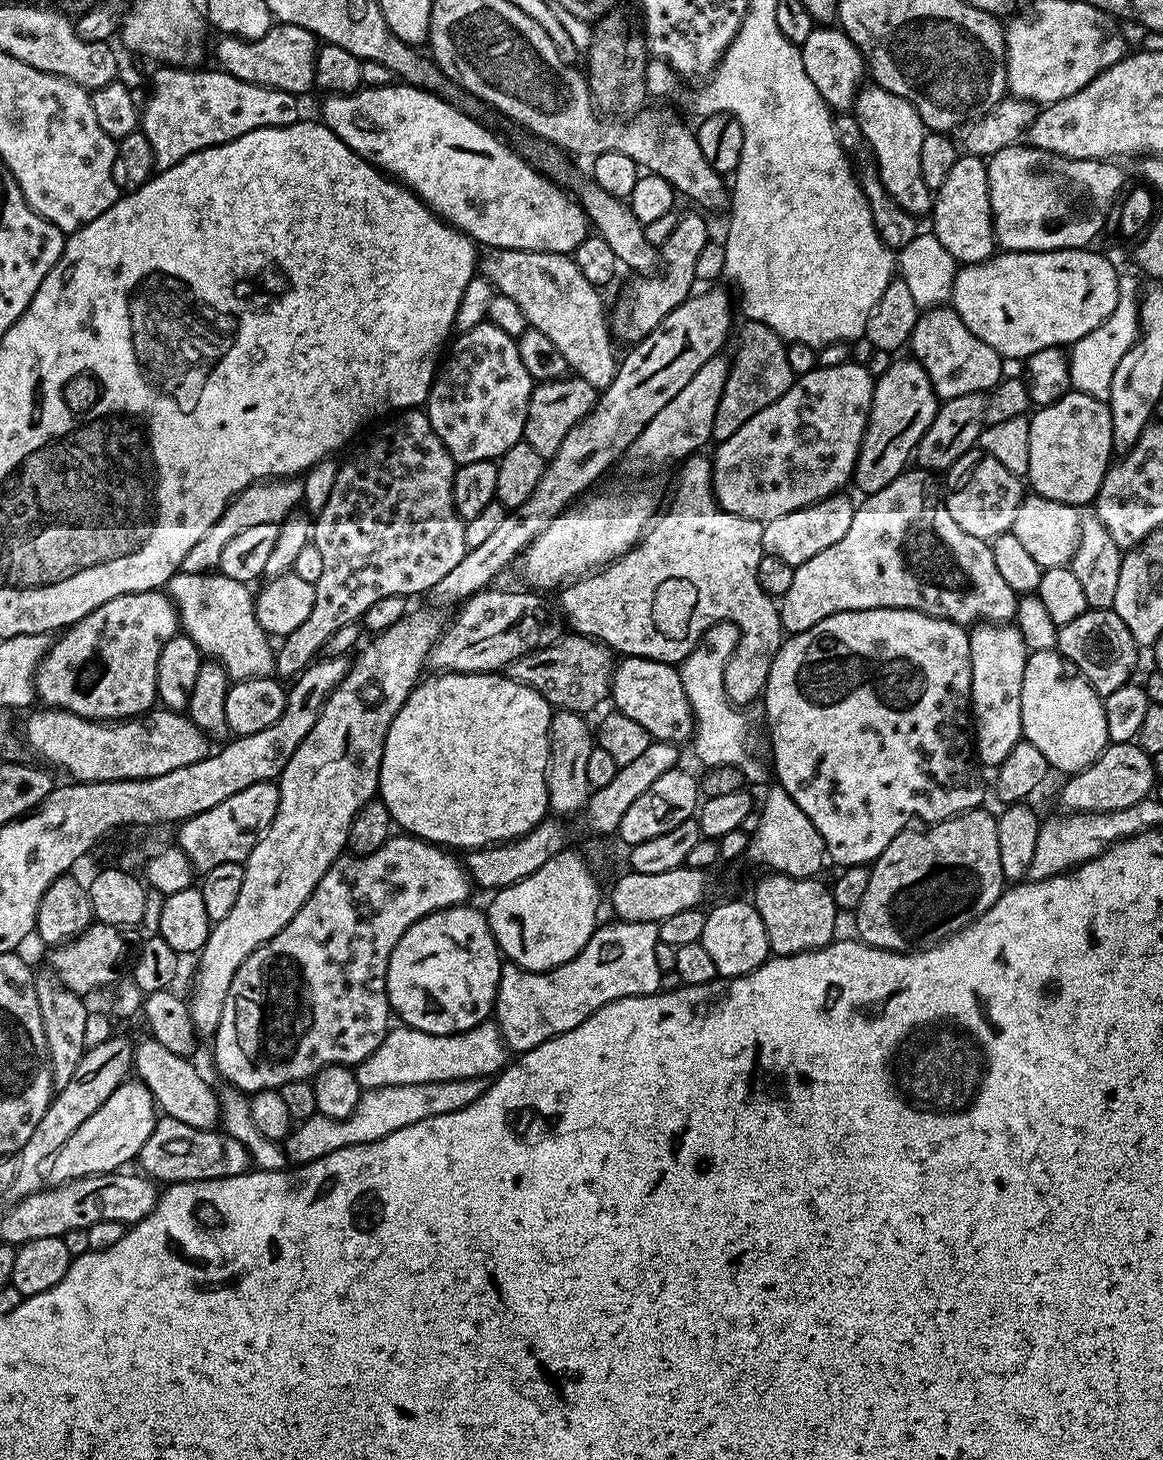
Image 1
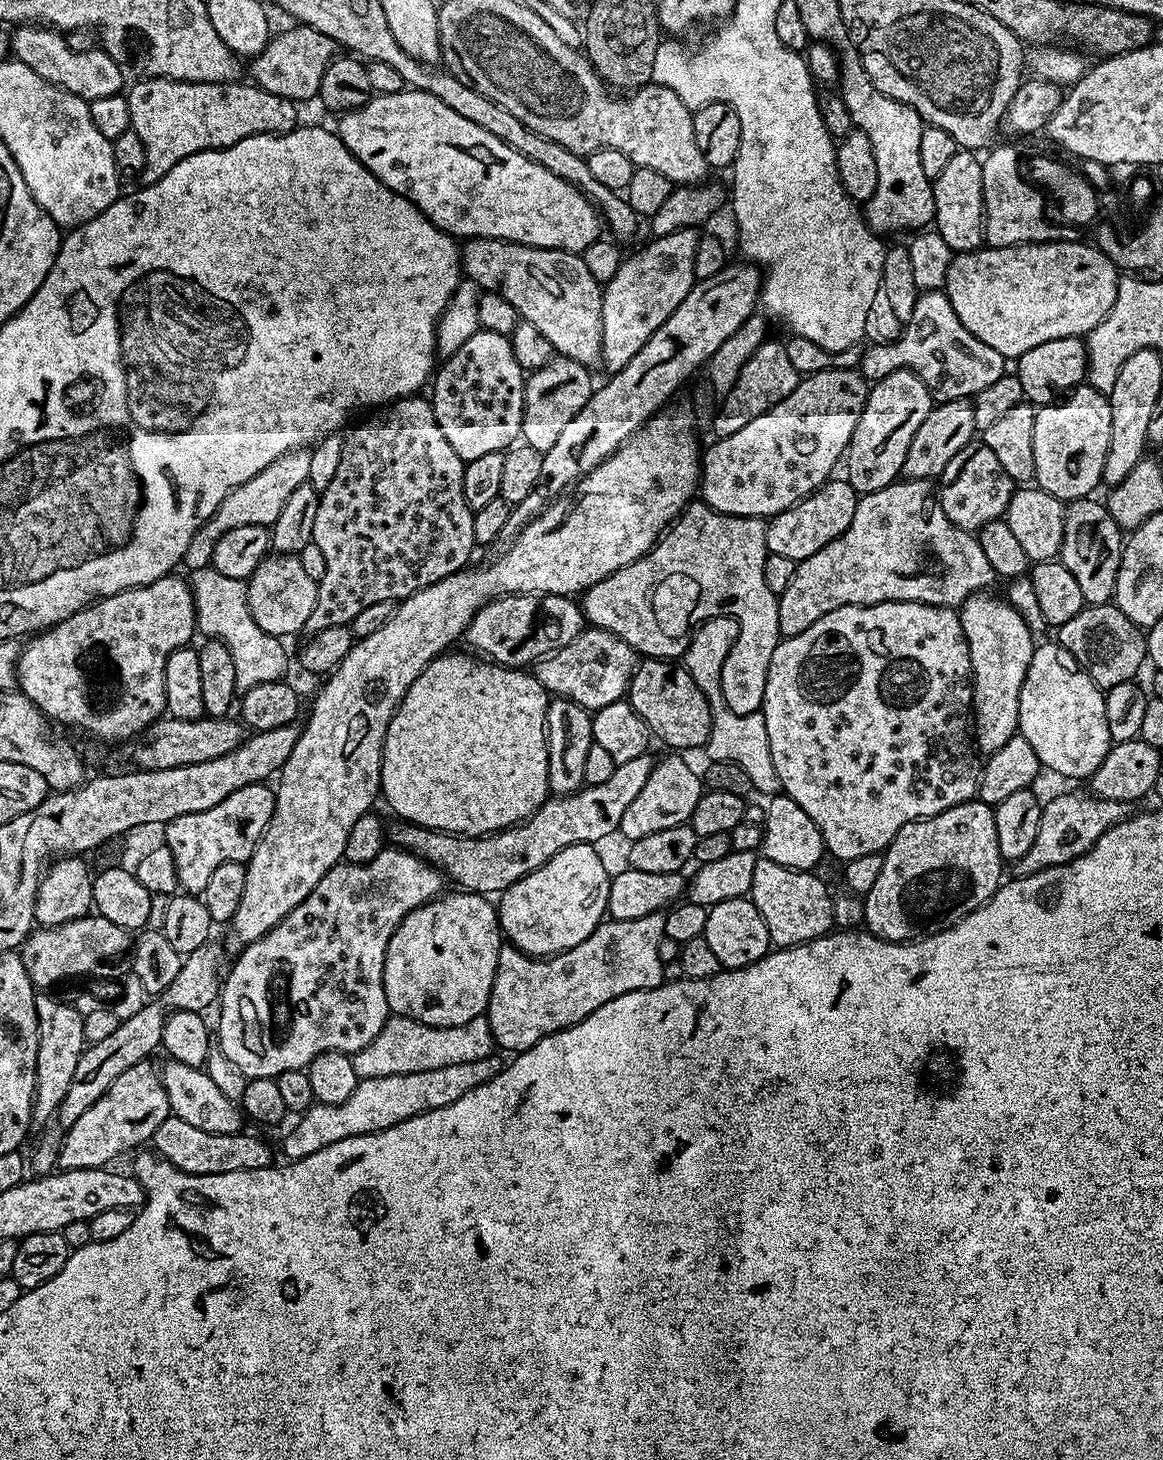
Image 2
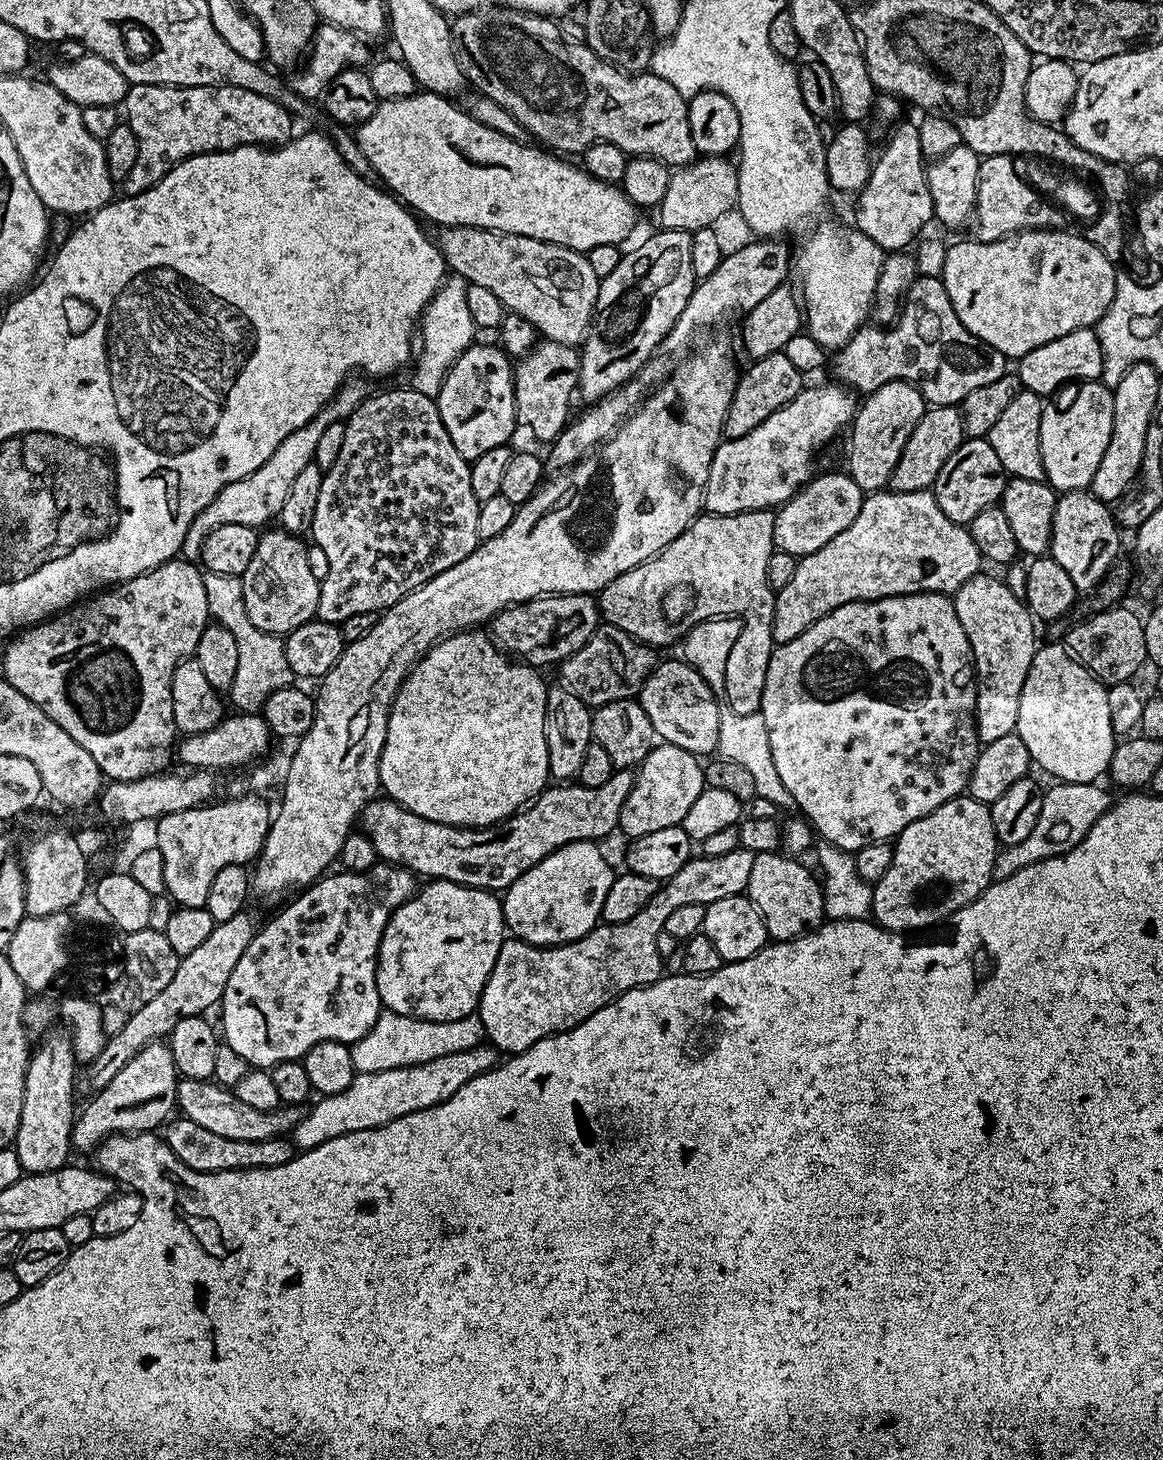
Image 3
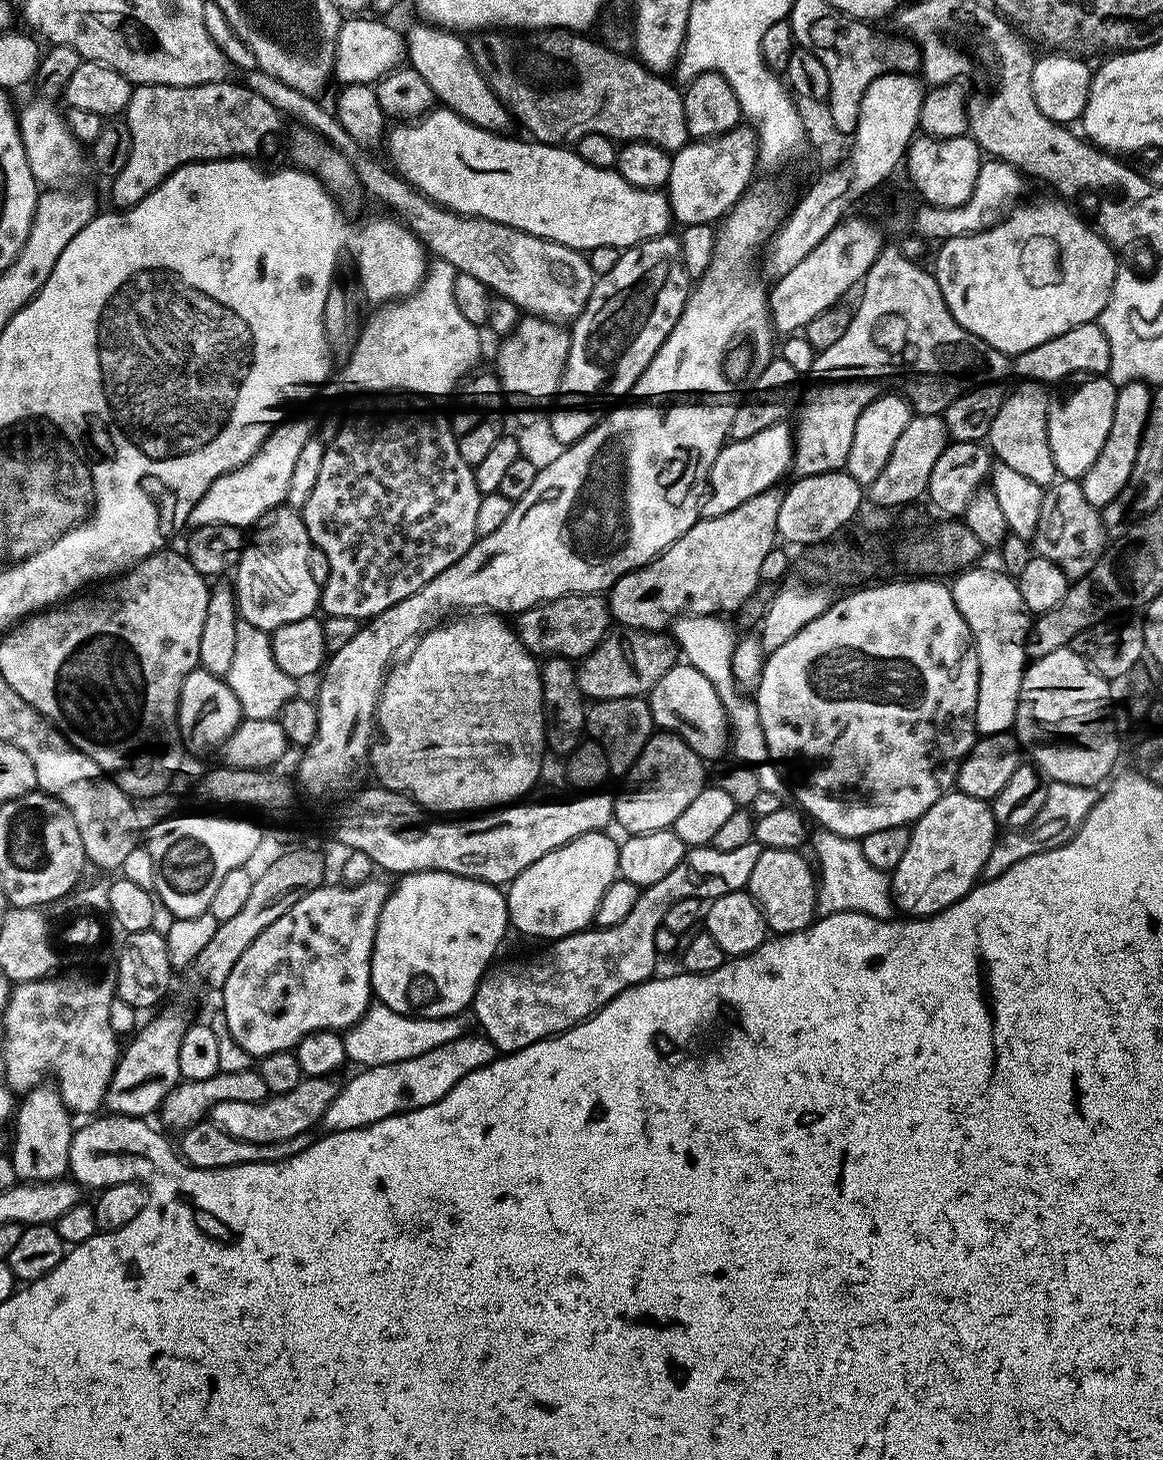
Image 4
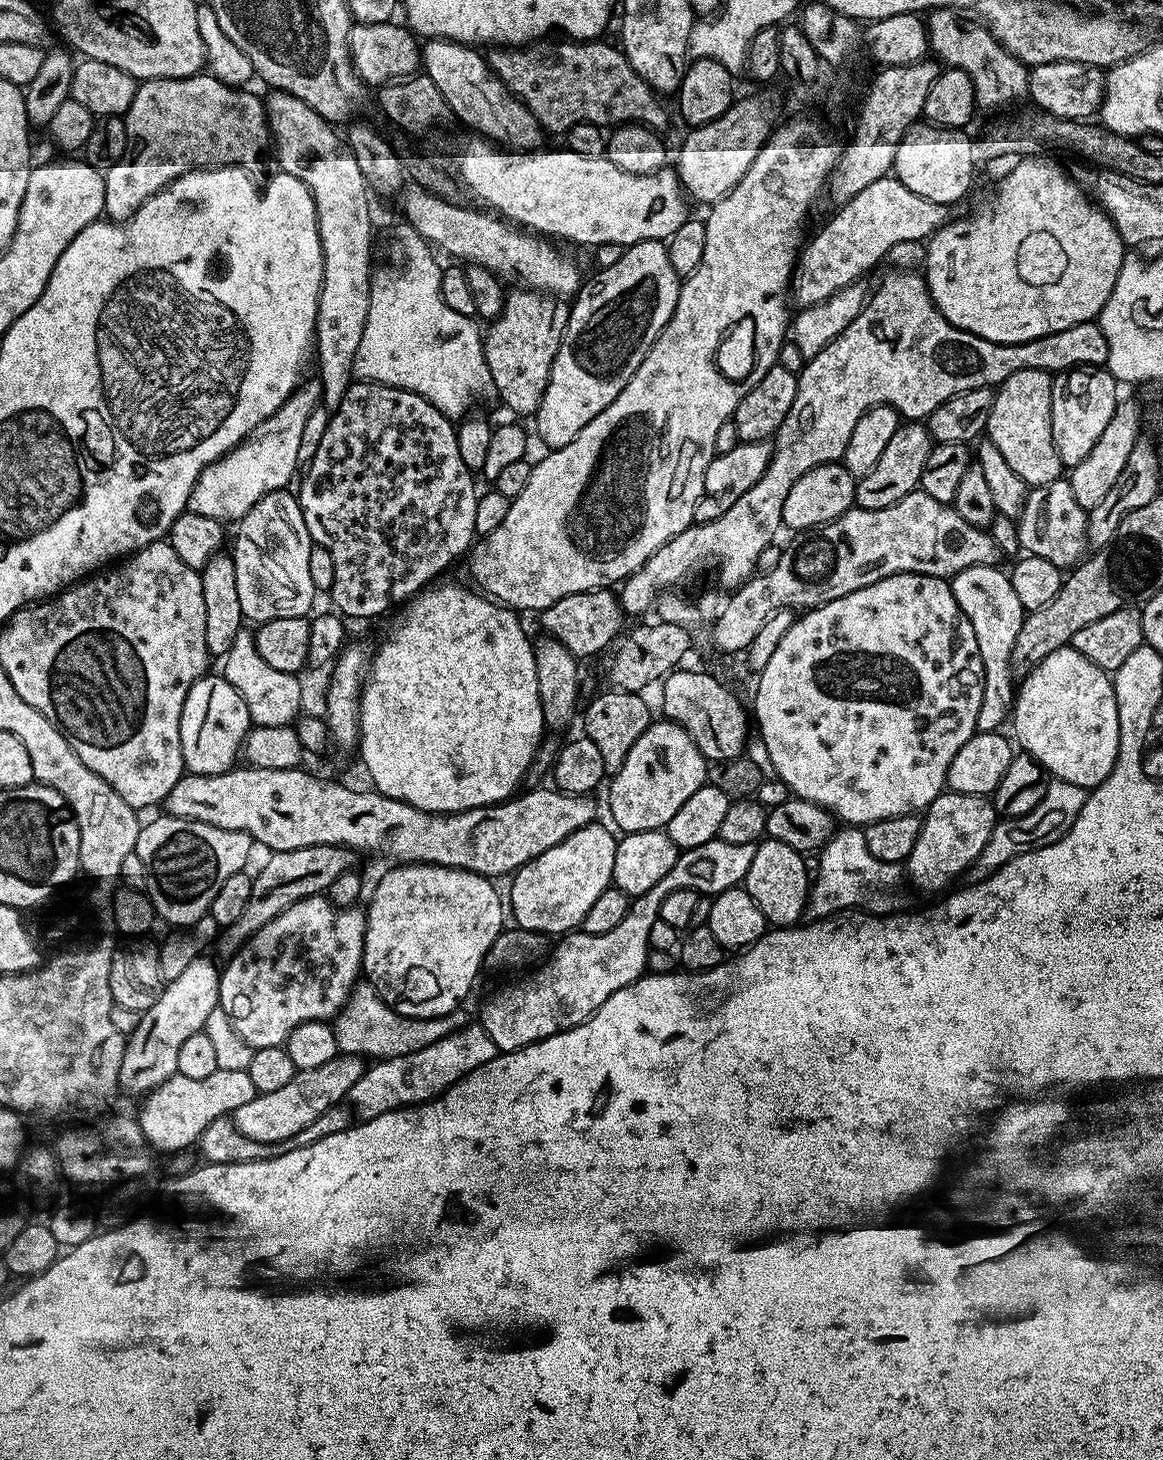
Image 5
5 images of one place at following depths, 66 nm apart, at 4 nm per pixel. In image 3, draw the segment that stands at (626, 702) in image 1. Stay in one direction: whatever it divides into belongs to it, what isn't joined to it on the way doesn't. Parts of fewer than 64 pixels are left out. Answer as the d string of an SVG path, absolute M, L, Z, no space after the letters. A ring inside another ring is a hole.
M661 659L644 679L638 699L642 710L646 710L646 718L650 718L650 726L654 726L657 737L663 743L693 752L697 758L711 757L719 749L721 701L683 659Z

